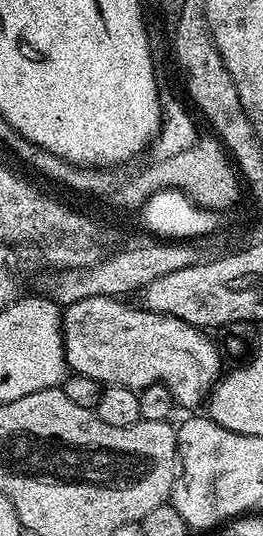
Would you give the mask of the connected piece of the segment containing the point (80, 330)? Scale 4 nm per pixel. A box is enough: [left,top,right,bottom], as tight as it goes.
[62,296,224,410]

